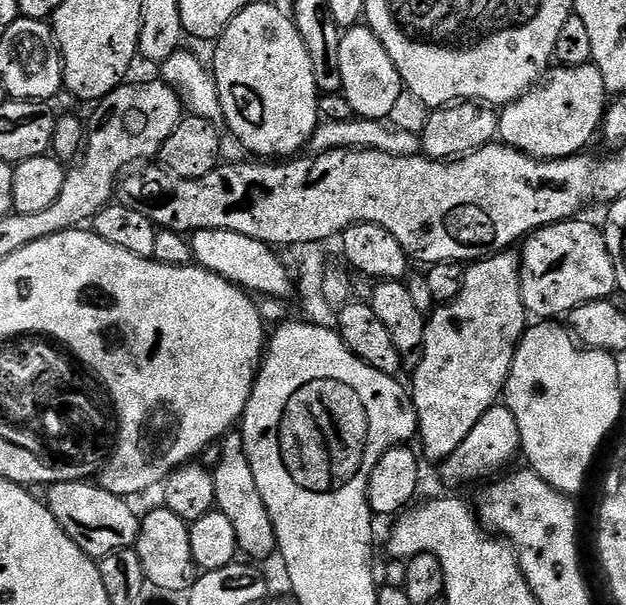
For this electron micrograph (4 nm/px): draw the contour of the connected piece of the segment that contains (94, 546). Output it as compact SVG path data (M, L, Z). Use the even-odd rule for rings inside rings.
M88 480L79 482L56 482L55 485L48 487L47 505L49 511L55 516L55 520L67 532L67 536L76 546L90 558L100 560L106 558L111 552L116 550L127 550L137 545L137 534L141 531L139 514L129 507L130 503L126 499L115 496L107 492L100 484L93 486Z

